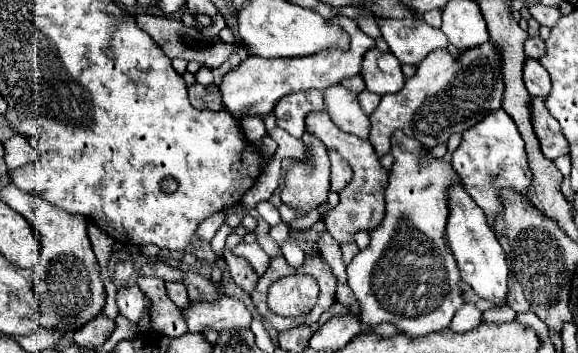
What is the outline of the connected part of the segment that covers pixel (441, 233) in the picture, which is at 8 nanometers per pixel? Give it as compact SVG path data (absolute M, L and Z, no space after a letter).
M395 131L391 137L391 155L395 161L385 189L385 217L375 229L369 231L371 243L353 257L353 261L347 265L347 275L349 287L353 289L353 295L361 307L359 317L365 325L375 327L381 323L391 323L407 337L421 337L439 329L447 329L457 307L463 305L461 289L457 285L459 269L445 239L449 219L447 195L453 185L461 185L461 179L449 161L431 157L417 139L407 137L401 131Z

